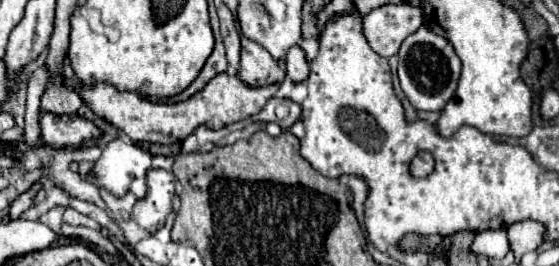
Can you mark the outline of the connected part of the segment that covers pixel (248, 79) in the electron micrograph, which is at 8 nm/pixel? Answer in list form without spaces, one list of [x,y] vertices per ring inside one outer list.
[[[241,36],[239,78],[247,86],[271,86],[285,80],[285,70],[263,46]]]

